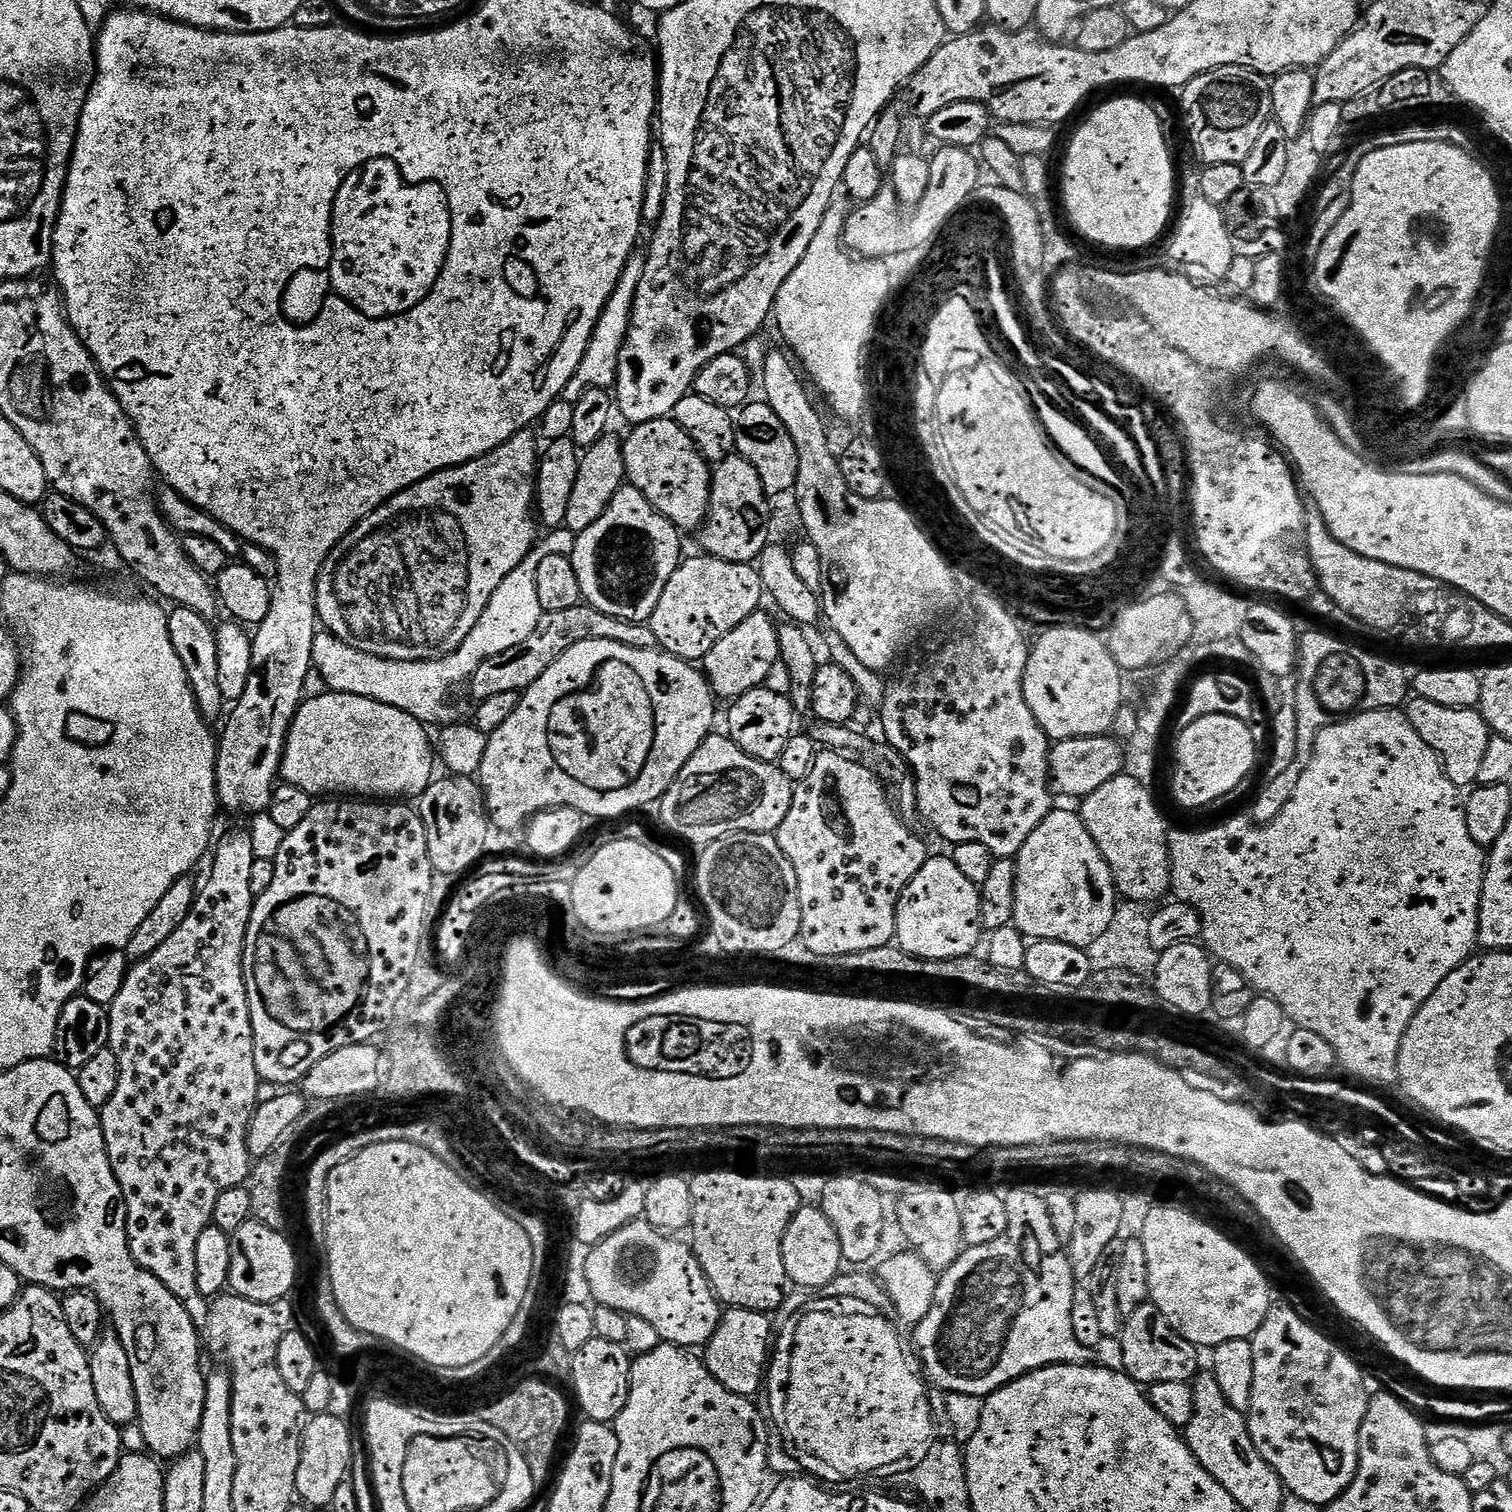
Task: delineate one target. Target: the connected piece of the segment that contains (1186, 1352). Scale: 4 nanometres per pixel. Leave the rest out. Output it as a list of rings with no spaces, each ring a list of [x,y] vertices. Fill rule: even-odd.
[[[1145,1302],[1135,1308],[1123,1325],[1123,1340],[1123,1371],[1141,1386],[1151,1386],[1158,1382],[1192,1382],[1201,1375],[1201,1349],[1181,1334],[1179,1328],[1157,1304]]]

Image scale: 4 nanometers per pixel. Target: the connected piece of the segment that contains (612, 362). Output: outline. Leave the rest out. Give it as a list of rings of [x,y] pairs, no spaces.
[[[637,250],[632,253],[632,257],[628,260],[628,265],[624,267],[624,273],[614,290],[614,294],[606,302],[606,306],[598,318],[598,326],[594,326],[594,334],[590,338],[590,346],[574,374],[574,378],[570,378],[570,382],[564,388],[563,399],[575,402],[582,398],[582,394],[586,394],[586,390],[594,390],[595,388],[611,389],[615,385],[620,351],[632,321],[634,298],[638,290],[638,282],[642,282],[642,274],[646,270],[647,261],[648,257],[643,251]]]

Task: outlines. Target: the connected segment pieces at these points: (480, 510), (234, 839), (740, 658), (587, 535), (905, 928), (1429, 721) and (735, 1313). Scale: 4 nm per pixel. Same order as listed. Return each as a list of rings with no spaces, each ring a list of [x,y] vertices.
[[[525,430],[511,436],[507,442],[500,444],[490,454],[486,454],[477,460],[471,460],[460,464],[456,468],[447,468],[441,472],[435,472],[433,476],[427,476],[422,482],[402,490],[394,498],[390,498],[378,510],[361,520],[354,529],[357,540],[352,545],[347,545],[348,553],[344,561],[336,568],[336,581],[332,584],[332,592],[321,591],[318,596],[318,616],[323,627],[331,632],[342,642],[346,642],[351,648],[361,648],[363,652],[369,652],[382,658],[391,660],[439,660],[442,652],[436,647],[443,640],[448,640],[456,632],[456,627],[464,620],[467,612],[479,613],[482,604],[502,586],[506,574],[515,570],[528,553],[533,551],[536,540],[536,524],[534,519],[534,501],[537,499],[536,480],[538,477],[538,448],[536,452],[535,431]]]
[[[251,831],[228,832],[224,837],[219,837],[214,848],[212,860],[212,873],[208,881],[202,884],[202,889],[192,904],[190,914],[154,954],[150,954],[144,960],[137,960],[129,967],[128,977],[114,1002],[110,1006],[110,1047],[120,1059],[120,1078],[118,1090],[114,1092],[114,1098],[106,1102],[106,1106],[99,1109],[100,1125],[104,1130],[104,1141],[108,1150],[108,1157],[112,1162],[112,1169],[120,1184],[124,1188],[124,1201],[128,1207],[128,1245],[132,1250],[132,1256],[140,1267],[153,1272],[163,1284],[169,1288],[178,1299],[183,1302],[185,1310],[190,1318],[196,1323],[197,1329],[204,1330],[208,1327],[210,1313],[209,1297],[200,1292],[198,1280],[198,1266],[194,1250],[198,1247],[198,1238],[202,1230],[206,1230],[212,1223],[214,1206],[218,1198],[227,1188],[241,1187],[251,1177],[254,1169],[254,1157],[248,1148],[248,1123],[252,1121],[258,1105],[261,1103],[260,1085],[262,1083],[258,1074],[258,1066],[254,1062],[254,1026],[250,1018],[250,1002],[246,990],[246,978],[244,977],[244,943],[248,933],[248,923],[252,917],[254,893],[252,890],[252,867],[258,858],[258,853],[252,841]]]
[[[758,610],[750,614],[746,622],[734,626],[734,630],[730,630],[730,634],[726,634],[726,638],[719,640],[714,650],[710,650],[710,654],[704,656],[703,671],[707,675],[713,693],[721,701],[731,702],[737,696],[759,688],[767,681],[770,666],[774,666],[780,660],[779,633],[777,621],[772,621],[764,610]]]
[[[631,486],[620,488],[606,506],[602,518],[598,518],[594,526],[579,532],[576,545],[572,547],[570,557],[577,572],[583,599],[590,607],[602,610],[602,614],[610,614],[614,618],[639,624],[651,621],[662,598],[662,590],[666,590],[666,582],[670,582],[682,559],[679,535],[681,533],[676,525],[670,523],[640,491]]]
[[[933,855],[902,890],[896,907],[895,943],[904,952],[927,960],[971,956],[981,947],[982,892],[947,855]]]
[[[1421,696],[1407,701],[1406,715],[1426,746],[1433,748],[1440,756],[1450,782],[1454,782],[1461,790],[1475,785],[1478,770],[1482,767],[1482,760],[1486,758],[1486,748],[1493,735],[1488,723],[1484,721],[1484,715],[1476,708],[1438,706],[1438,702],[1430,702]]]
[[[728,1308],[721,1315],[718,1330],[703,1349],[702,1359],[728,1392],[752,1398],[763,1386],[764,1371],[768,1368],[768,1347],[772,1344],[772,1319],[767,1312],[745,1308]]]

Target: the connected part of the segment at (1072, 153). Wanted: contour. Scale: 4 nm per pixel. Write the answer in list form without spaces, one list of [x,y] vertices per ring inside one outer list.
[[[1136,96],[1108,100],[1101,108],[1094,109],[1088,121],[1073,134],[1068,157],[1064,160],[1064,208],[1073,226],[1086,239],[1108,248],[1147,249],[1152,246],[1147,244],[1165,235],[1174,216],[1172,199],[1175,196],[1176,168],[1172,165],[1172,152],[1168,149],[1159,114],[1146,101]]]

